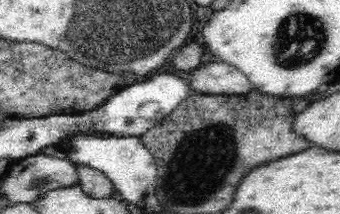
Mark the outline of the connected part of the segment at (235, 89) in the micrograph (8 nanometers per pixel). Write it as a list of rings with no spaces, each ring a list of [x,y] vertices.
[[[218,59],[184,76],[194,91],[208,95],[242,95],[254,89],[246,74]]]

